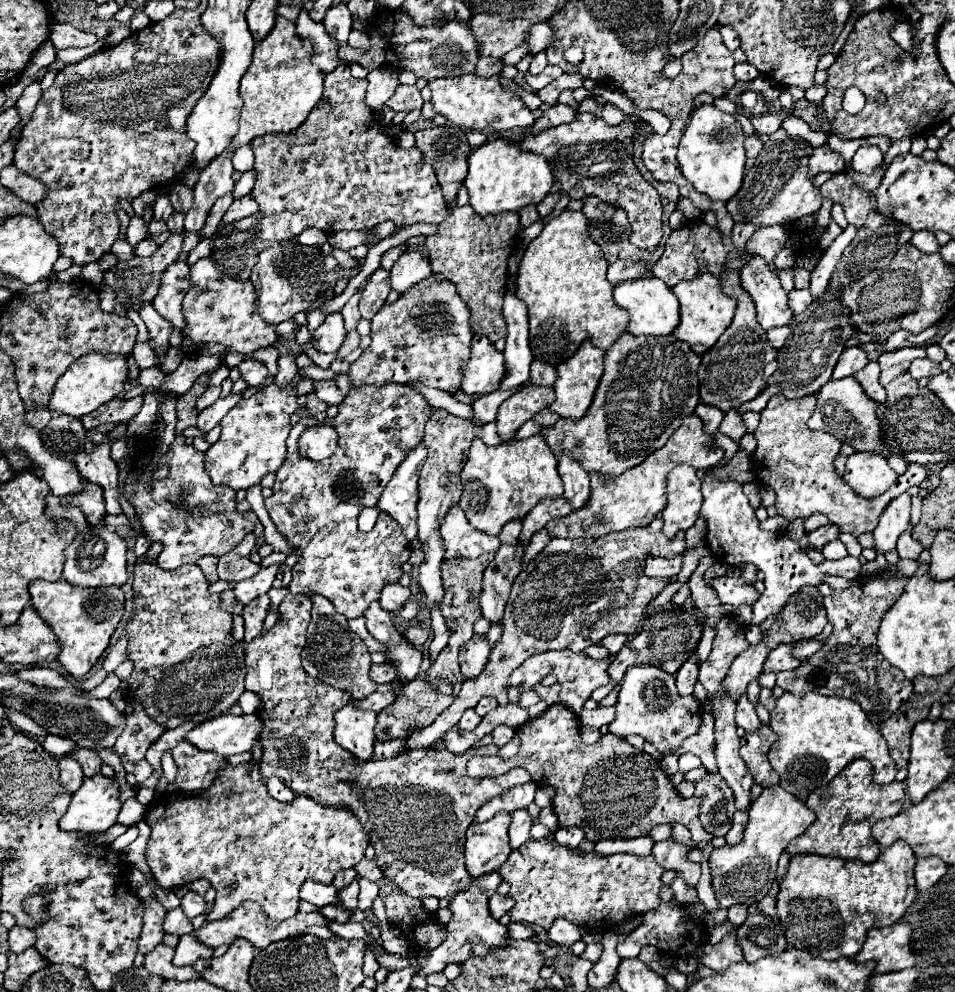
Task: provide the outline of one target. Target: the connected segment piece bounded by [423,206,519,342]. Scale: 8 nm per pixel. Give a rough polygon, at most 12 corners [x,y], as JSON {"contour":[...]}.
{"contour":[[449,208],[423,242],[469,306],[473,332],[507,336],[501,308],[519,214]]}

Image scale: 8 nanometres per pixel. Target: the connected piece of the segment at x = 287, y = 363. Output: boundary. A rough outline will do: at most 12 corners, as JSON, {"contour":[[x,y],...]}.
{"contour":[[291,354],[279,356],[275,382],[279,388],[291,384],[299,370]]}

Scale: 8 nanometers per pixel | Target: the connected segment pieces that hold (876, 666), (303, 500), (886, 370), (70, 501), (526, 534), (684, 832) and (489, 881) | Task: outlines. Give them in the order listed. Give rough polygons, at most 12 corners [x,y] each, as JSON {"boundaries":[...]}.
{"boundaries":[[[859,576],[823,598],[833,624],[799,668],[795,696],[861,704],[881,724],[911,696],[877,628],[907,576]],[[405,384],[351,388],[321,462],[287,458],[265,500],[299,556],[289,592],[363,616],[411,554],[379,510],[423,440]],[[905,346],[883,352],[881,384],[907,372],[915,358],[925,356],[925,348]],[[83,480],[81,492],[61,496],[65,510],[79,508],[89,524],[107,514],[103,490]],[[565,496],[539,502],[523,520],[521,542],[557,516],[567,516]],[[673,824],[673,838],[685,846],[693,846],[685,826]],[[499,872],[449,896],[443,944],[421,974],[503,946],[507,928],[487,916]]]}

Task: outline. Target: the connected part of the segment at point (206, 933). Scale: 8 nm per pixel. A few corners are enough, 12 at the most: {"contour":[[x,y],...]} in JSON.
{"contour":[[255,902],[239,904],[221,920],[195,930],[217,948],[247,938],[263,950],[271,942],[327,926],[321,912],[271,920]]}

